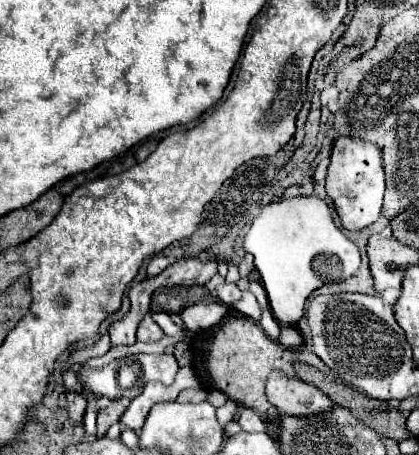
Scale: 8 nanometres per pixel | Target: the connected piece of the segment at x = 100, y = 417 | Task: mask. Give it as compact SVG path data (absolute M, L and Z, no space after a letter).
M111 402L111 406L99 410L97 414L97 436L105 436L107 428L113 424L113 422L119 422L119 418L123 416L127 404L125 402Z

